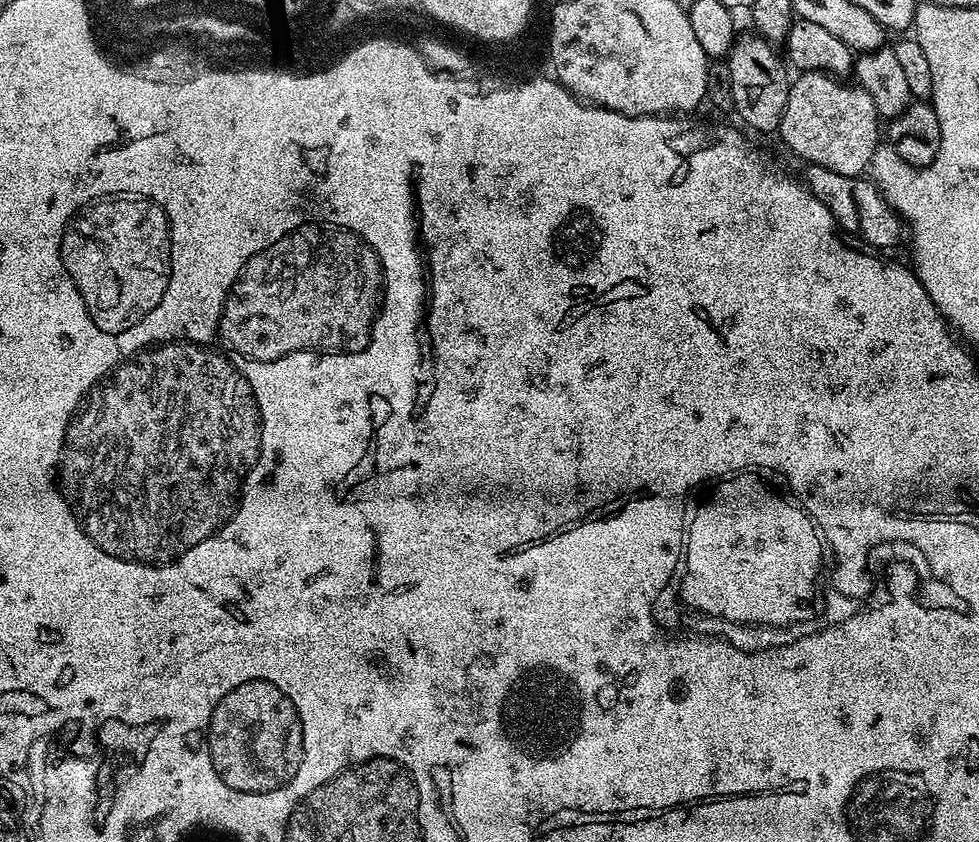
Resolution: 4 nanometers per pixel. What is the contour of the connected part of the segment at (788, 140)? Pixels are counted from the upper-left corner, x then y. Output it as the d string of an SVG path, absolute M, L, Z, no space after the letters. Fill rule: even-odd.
M827 72L799 73L789 86L778 136L808 164L826 166L834 174L859 176L869 171L870 158L874 158L874 150L881 143L882 119L866 89L852 82L844 83L848 82Z

